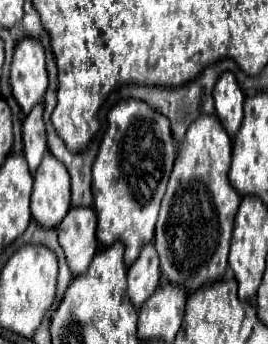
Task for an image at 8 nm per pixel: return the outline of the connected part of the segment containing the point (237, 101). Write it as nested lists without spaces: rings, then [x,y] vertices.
[[[223,73],[223,77],[219,77],[213,99],[215,113],[219,121],[223,121],[223,129],[227,129],[227,133],[233,137],[243,119],[243,91],[239,89],[233,73]]]

